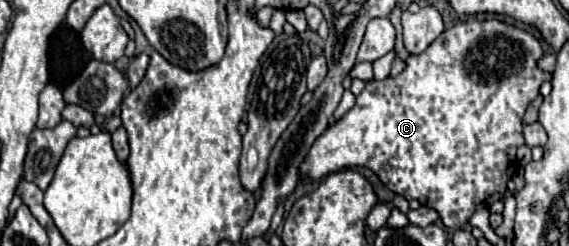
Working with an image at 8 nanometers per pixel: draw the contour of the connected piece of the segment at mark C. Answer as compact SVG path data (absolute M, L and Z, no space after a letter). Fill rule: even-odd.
M469 20L469 22L455 24L451 30L445 30L443 34L439 34L439 38L435 38L423 54L409 56L407 62L405 62L407 64L405 70L397 78L385 78L381 82L371 80L371 82L365 84L363 92L357 96L355 108L351 108L339 122L335 122L333 126L329 126L325 130L325 134L321 134L315 140L309 156L305 158L305 164L301 164L301 176L303 176L303 180L319 180L319 178L327 176L329 172L337 172L337 170L341 170L345 166L367 166L395 194L401 194L407 200L413 200L415 198L423 206L429 206L429 208L437 210L439 216L441 216L441 220L443 220L443 224L447 228L455 228L455 230L461 228L463 224L469 222L469 218L473 216L473 212L477 208L487 208L491 204L493 194L495 194L495 200L501 200L501 196L507 190L509 178L515 174L515 164L517 164L515 152L523 144L521 118L525 114L525 108L533 102L533 98L539 96L539 86L543 84L543 80L551 80L551 74L545 74L545 72L541 72L537 68L537 60L541 56L543 56L541 44L539 44L539 40L533 34L529 34L525 30L519 30L515 26L509 26L505 22L499 22L499 20L485 20L485 22Z

